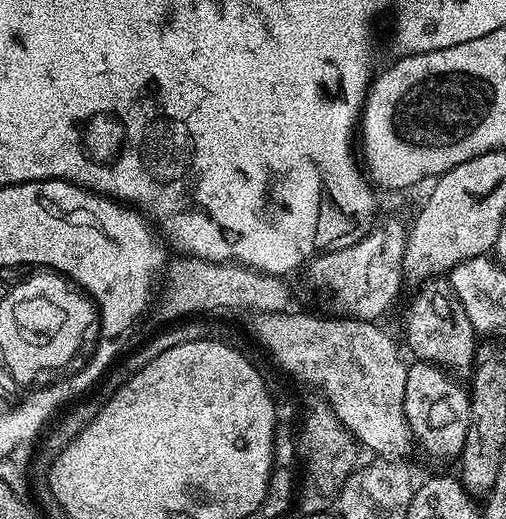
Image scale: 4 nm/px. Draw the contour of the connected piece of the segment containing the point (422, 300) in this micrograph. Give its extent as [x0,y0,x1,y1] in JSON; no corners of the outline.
[404,278,478,374]

